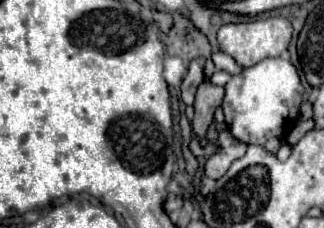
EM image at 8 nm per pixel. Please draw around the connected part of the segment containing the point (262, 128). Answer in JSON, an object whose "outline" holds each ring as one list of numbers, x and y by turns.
{"outline":[[266,58,256,66,242,70,232,76,232,80,224,86,226,96,222,102,222,110,226,116,226,124,234,138,246,144,264,144,266,140,278,136,282,138,298,120,298,110,304,96,304,86,298,76,296,66,284,58]]}

